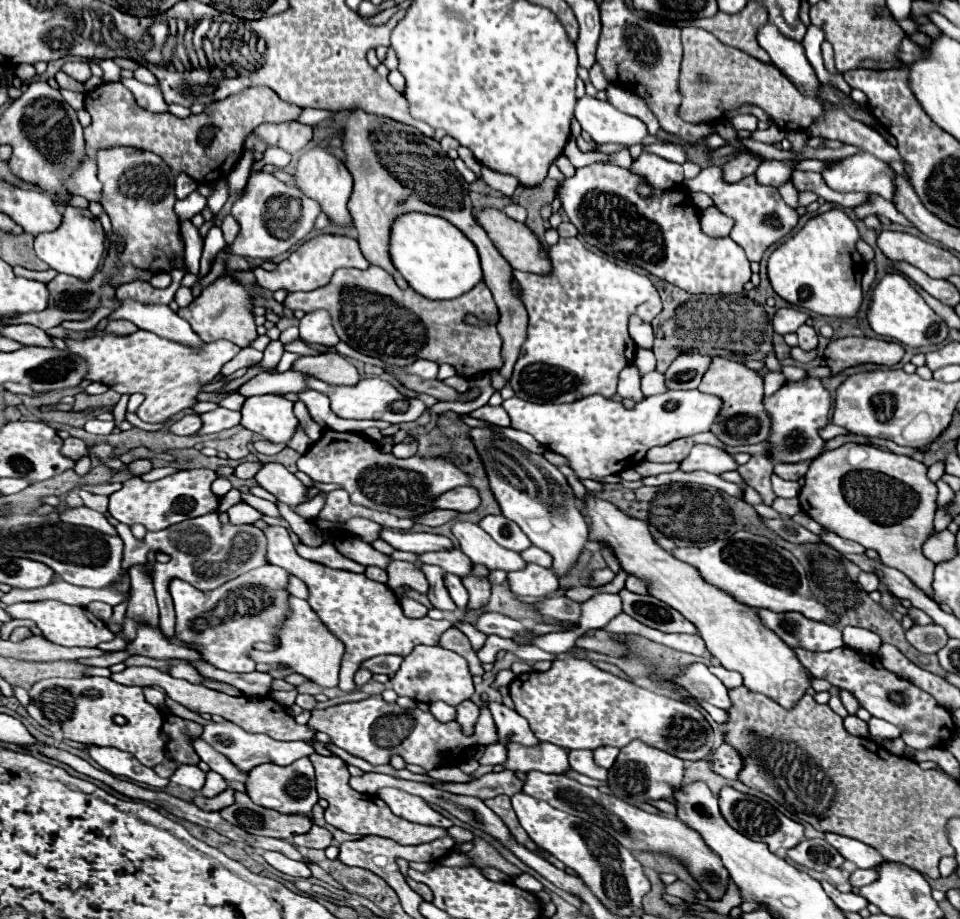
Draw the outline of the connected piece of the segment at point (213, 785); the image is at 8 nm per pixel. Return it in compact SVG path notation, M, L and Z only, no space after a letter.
M208 772L208 778L206 778L206 784L204 784L204 788L200 790L200 794L202 796L206 796L206 798L214 798L214 796L218 796L220 792L224 792L228 786L226 786L226 782L224 782L224 778L220 776L220 774L216 774L216 772Z

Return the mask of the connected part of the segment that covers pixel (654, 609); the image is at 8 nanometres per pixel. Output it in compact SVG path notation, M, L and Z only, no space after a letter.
M624 588L620 592L620 598L624 612L650 628L656 628L660 632L696 634L696 628L692 628L690 620L684 620L684 616L680 616L674 608L668 608L668 604L656 600L650 594L634 594Z

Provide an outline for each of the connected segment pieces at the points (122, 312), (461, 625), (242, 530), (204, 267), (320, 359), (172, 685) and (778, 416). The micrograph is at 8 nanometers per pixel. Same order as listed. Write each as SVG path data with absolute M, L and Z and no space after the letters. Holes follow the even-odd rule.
M120 300L116 312L108 316L108 320L128 320L136 324L140 330L150 330L168 340L176 340L182 344L200 344L198 336L192 332L190 324L184 322L170 306L164 304L144 304L136 300Z
M454 621L453 626L457 627L468 637L475 652L477 652L486 641L487 636L476 630L476 628L470 623Z
M216 512L204 514L200 518L184 520L184 522L174 524L166 530L160 530L160 532L148 532L142 542L138 542L132 536L130 526L126 526L126 524L118 524L116 532L124 540L124 560L122 560L124 572L128 572L132 568L132 564L134 566L144 564L146 554L150 550L166 552L172 558L168 563L156 562L153 568L153 586L156 600L158 600L158 608L160 608L160 630L168 638L174 636L174 620L176 620L174 614L170 614L172 606L166 604L166 588L168 588L170 580L180 578L184 582L190 582L198 590L214 590L214 588L222 586L224 582L266 564L264 534L252 526L234 526L234 524L222 526ZM156 568L160 568L160 572L156 572Z
M212 226L208 230L206 240L204 240L204 252L202 252L202 262L200 262L200 276L206 276L208 274L212 256L216 256L224 246L226 246L226 242L224 242L222 230L218 226Z
M326 352L318 356L302 356L294 364L294 370L314 376L334 386L354 386L362 380L358 370L336 352Z
M124 668L118 674L110 676L112 680L116 680L118 684L124 686L160 686L165 693L178 702L182 706L186 706L192 712L200 712L200 714L210 714L210 716L222 716L226 720L236 722L240 728L244 728L246 732L262 732L268 734L274 740L300 740L310 744L318 754L330 754L330 750L316 740L316 732L310 726L300 726L282 704L278 704L274 698L264 696L264 698L248 698L248 696L228 696L216 690L210 690L202 684L192 684L192 682L184 682L182 679L174 678L166 672L160 672L156 668Z
M804 378L798 382L786 382L772 396L764 396L764 408L772 420L772 432L768 438L768 456L774 464L794 464L818 458L826 448L820 438L820 430L828 424L828 410L832 398L822 386L820 378Z

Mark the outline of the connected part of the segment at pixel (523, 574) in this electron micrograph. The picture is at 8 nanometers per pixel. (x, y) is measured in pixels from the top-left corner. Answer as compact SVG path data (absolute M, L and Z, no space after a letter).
M526 564L522 570L510 572L508 582L514 594L518 596L536 596L544 598L546 594L558 590L558 578L552 574L552 570L536 566L536 564Z

